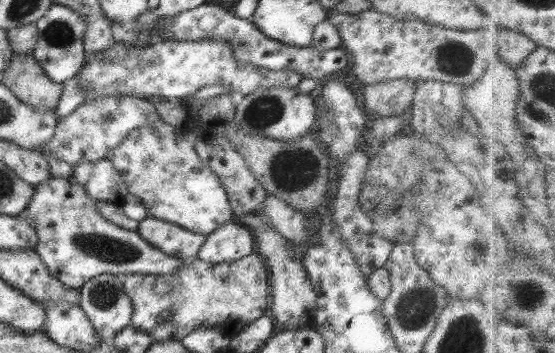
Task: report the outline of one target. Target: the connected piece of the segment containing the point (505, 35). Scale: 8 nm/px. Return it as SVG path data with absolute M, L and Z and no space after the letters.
M503 27L497 37L500 40L499 59L507 60L515 69L539 49L535 41L516 29Z

